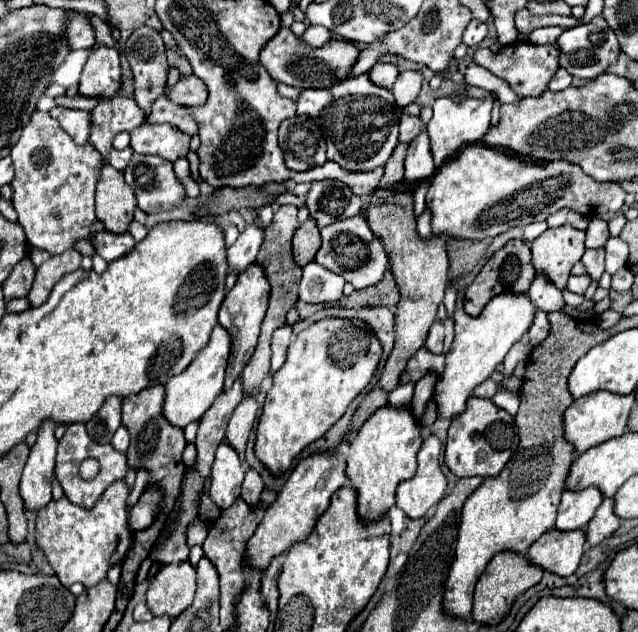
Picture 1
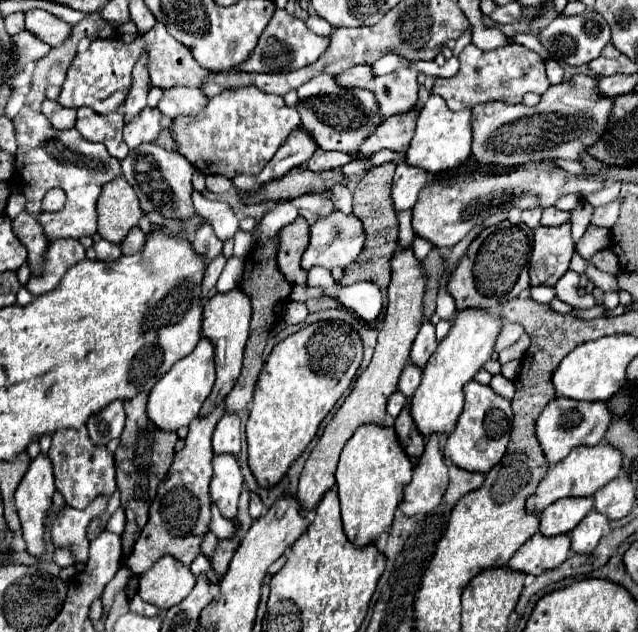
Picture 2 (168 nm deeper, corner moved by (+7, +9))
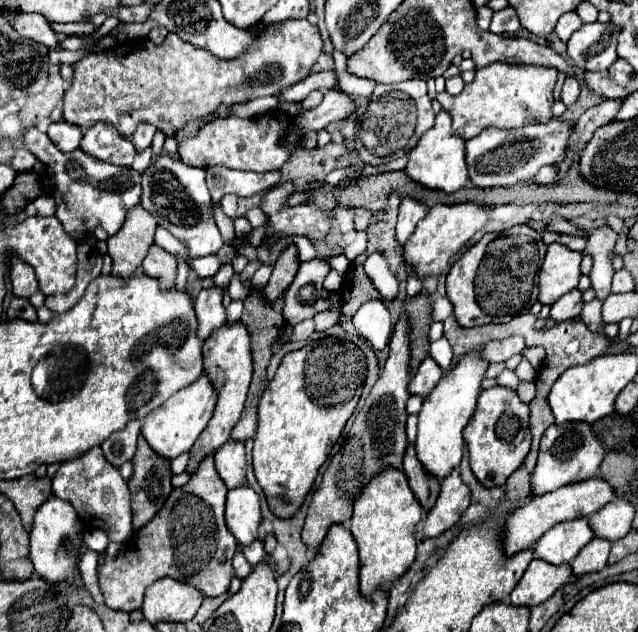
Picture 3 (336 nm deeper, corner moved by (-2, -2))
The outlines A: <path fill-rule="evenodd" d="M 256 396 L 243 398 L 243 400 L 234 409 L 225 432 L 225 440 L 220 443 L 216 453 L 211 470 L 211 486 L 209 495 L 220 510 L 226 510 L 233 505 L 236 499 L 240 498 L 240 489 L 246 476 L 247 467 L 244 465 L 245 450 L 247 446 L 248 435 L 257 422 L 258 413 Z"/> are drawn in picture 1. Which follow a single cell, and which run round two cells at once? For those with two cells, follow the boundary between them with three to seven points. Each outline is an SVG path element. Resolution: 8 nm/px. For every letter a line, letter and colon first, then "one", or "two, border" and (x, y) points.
A: two, border (225, 439), (225, 442), (243, 461)

